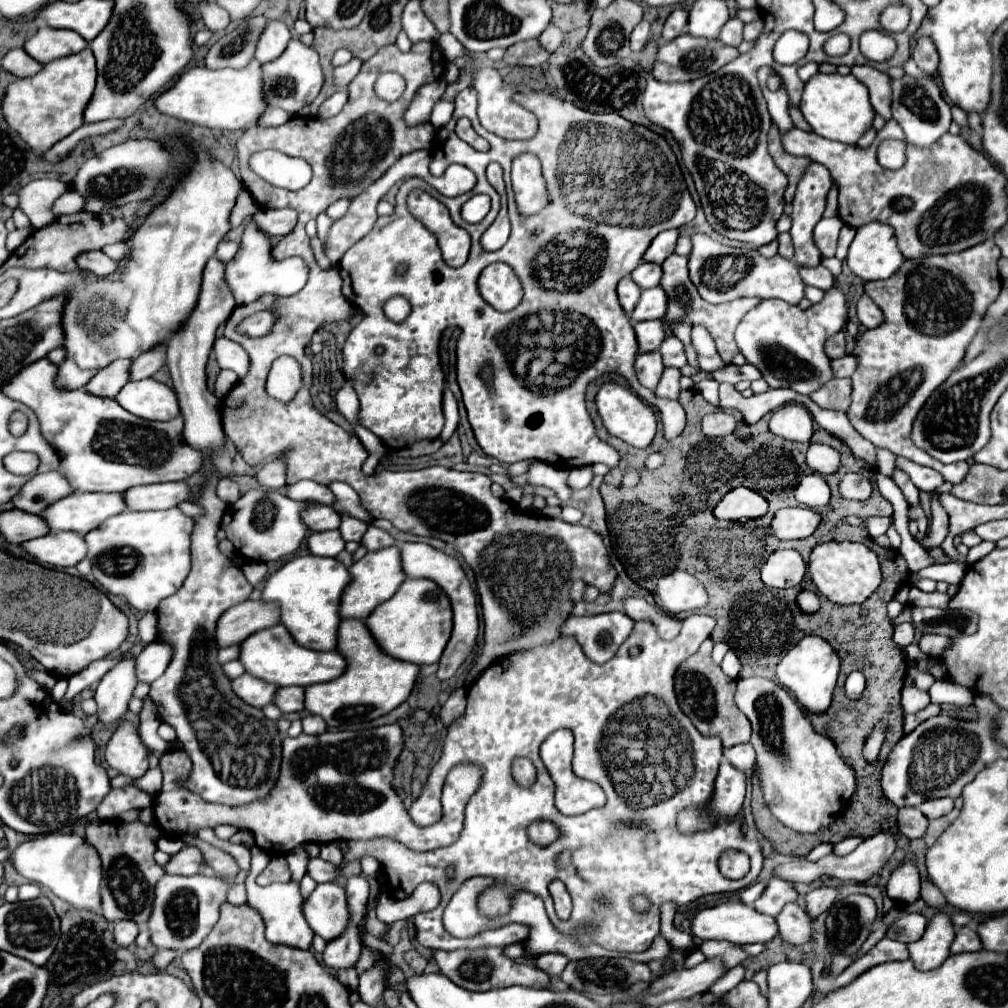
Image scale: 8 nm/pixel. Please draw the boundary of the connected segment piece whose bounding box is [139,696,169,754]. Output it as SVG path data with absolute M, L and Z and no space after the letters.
M149 696L143 700L143 710L141 710L139 718L141 718L139 734L141 734L143 742L145 742L145 746L147 746L149 750L153 750L153 752L165 754L165 752L169 750L169 744L167 744L163 738L159 738L159 734L157 734L157 728L159 728L159 724L161 724L161 720L159 720L157 708L155 708L155 704L151 702Z

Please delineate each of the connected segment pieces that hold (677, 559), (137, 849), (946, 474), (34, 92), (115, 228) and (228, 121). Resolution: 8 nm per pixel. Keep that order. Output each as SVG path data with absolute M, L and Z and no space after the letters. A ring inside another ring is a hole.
M683 390L681 396L679 396L679 402L681 406L685 408L687 412L687 426L683 430L681 436L677 436L673 440L673 452L667 452L667 458L663 462L661 468L655 470L655 474L641 474L641 484L637 484L633 490L623 490L619 484L605 484L603 480L603 486L601 486L601 496L603 496L603 502L605 502L605 508L607 508L607 526L609 526L609 534L611 534L611 544L613 544L613 552L617 554L617 558L621 560L623 568L629 570L629 574L671 574L673 570L685 570L689 574L701 574L705 572L705 576L701 578L701 582L707 586L707 592L709 592L709 606L703 608L703 614L709 614L717 620L717 626L711 634L711 640L717 644L717 642L725 642L729 644L729 648L739 656L741 664L743 664L743 670L739 676L765 676L765 678L775 678L775 666L779 664L779 660L787 654L789 648L793 648L803 636L809 636L809 634L815 634L815 636L821 636L825 638L833 648L835 652L839 654L841 658L841 668L845 670L845 674L851 674L853 670L861 670L867 678L867 690L863 692L861 700L847 700L845 696L845 690L843 690L843 682L837 684L837 690L833 694L833 702L831 702L831 708L825 712L825 714L817 714L817 716L811 716L811 724L817 732L825 734L827 738L831 738L841 754L841 758L845 760L847 766L853 768L855 772L855 778L857 778L857 790L855 794L851 796L849 800L849 806L847 810L829 826L829 828L823 828L819 830L817 834L813 836L807 836L807 834L797 834L795 830L789 830L787 826L783 826L773 814L771 810L767 808L765 800L763 800L763 792L761 792L761 784L759 784L759 778L757 778L757 768L753 770L751 774L751 782L753 782L753 796L751 796L751 808L753 808L753 818L755 818L755 826L757 830L771 842L771 846L779 852L779 854L785 854L785 856L805 856L813 846L821 844L821 842L829 842L829 844L837 844L839 840L847 838L847 836L861 836L861 838L871 838L873 834L877 832L897 832L897 806L893 806L881 792L881 786L879 786L879 780L881 780L881 768L885 764L885 760L877 760L877 762L867 762L863 758L863 744L869 736L869 732L873 730L873 726L881 720L885 720L889 724L889 732L887 732L887 740L883 746L895 746L901 738L903 738L903 710L901 710L901 688L903 688L903 682L905 682L905 674L907 674L907 660L901 652L901 648L897 648L893 644L893 624L887 616L887 604L893 600L895 592L905 584L907 580L907 574L909 574L909 568L905 564L895 564L897 560L897 550L893 548L881 548L879 544L875 544L871 540L871 536L867 534L865 528L853 528L853 526L847 526L843 524L841 520L849 514L855 514L859 518L869 518L869 516L891 516L887 512L891 512L891 504L889 500L885 500L877 486L875 486L875 478L873 478L873 470L867 468L863 462L859 462L849 446L845 446L839 438L831 436L829 432L825 430L819 430L817 424L813 424L813 438L811 442L823 442L827 446L833 446L841 452L841 462L843 466L839 468L837 474L831 474L831 476L825 476L827 484L833 488L831 492L831 500L829 504L825 506L825 514L823 514L823 522L821 526L815 530L815 534L811 534L809 538L803 538L803 540L795 540L795 542L781 542L777 540L773 534L771 534L771 518L775 516L775 512L779 508L787 508L787 506L797 506L797 500L795 500L795 488L799 484L799 480L803 478L803 474L807 472L807 462L805 462L805 452L807 452L807 444L799 444L799 442L789 442L789 440L783 440L781 436L775 436L771 430L769 430L769 416L763 416L759 422L755 424L743 424L743 434L741 436L727 436L727 438L707 438L703 432L701 432L701 418L703 414L715 410L711 408L711 404L707 404L703 400L703 396L697 392L697 390ZM847 472L865 472L865 476L873 482L873 494L859 502L859 500L845 500L841 498L839 494L839 480L847 474ZM737 486L747 486L751 490L755 490L757 494L761 494L767 502L769 502L769 512L759 518L759 520L741 520L739 522L727 522L727 520L717 520L713 516L713 508L715 504L733 488ZM829 540L857 540L857 542L863 542L867 544L877 556L879 556L879 562L885 570L885 578L879 586L879 596L871 596L867 600L869 606L865 606L869 612L867 616L863 618L859 614L861 606L859 604L853 604L853 606L845 606L845 610L831 610L833 604L827 602L825 598L821 598L821 610L817 610L815 614L805 614L803 610L799 610L797 606L797 592L799 590L777 590L777 588L769 588L761 582L759 578L759 570L761 566L765 564L765 560L769 558L769 552L773 550L781 550L781 548L793 548L797 550L801 556L809 556L811 550L817 546L817 544L823 544L823 542L829 542Z
M101 820L87 826L87 842L93 844L103 860L103 880L101 880L101 914L109 920L133 920L137 924L147 924L149 910L153 904L153 890L165 870L155 862L153 854L157 850L157 840L163 836L157 824L145 822L121 822L121 820Z
M993 240L977 244L969 250L945 254L945 256L925 256L917 260L905 260L901 268L887 280L867 282L865 294L875 300L875 304L883 310L883 324L871 330L865 330L861 338L855 340L851 354L857 358L857 372L853 374L853 394L851 406L847 408L847 418L851 426L877 448L889 450L893 454L905 456L921 466L937 470L945 478L945 482L959 484L969 470L967 462L943 464L931 458L925 450L917 448L911 442L911 426L927 402L927 398L949 378L949 374L959 368L965 348L971 338L977 334L981 320L1001 292L1001 278L997 272L999 250Z
M91 48L43 66L35 76L13 82L3 98L3 114L9 126L21 134L35 154L47 152L55 142L69 136L83 124L83 110L95 88L95 56Z
M79 212L69 216L59 216L55 222L35 230L9 258L7 266L23 266L23 268L51 268L57 272L79 272L77 256L91 250L101 250L107 244L127 240L127 222L113 218L111 224L103 224L99 216L91 212Z
M257 60L249 62L245 70L209 70L209 68L189 68L181 74L177 84L167 90L155 102L157 110L179 120L187 120L199 126L217 130L247 130L263 116L267 110L263 94L263 70Z

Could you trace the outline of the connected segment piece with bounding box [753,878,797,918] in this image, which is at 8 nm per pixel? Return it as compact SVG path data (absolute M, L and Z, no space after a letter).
M771 878L765 886L765 892L753 902L753 908L761 914L775 918L787 902L795 902L795 900L797 900L797 892L793 886L789 886L789 882Z

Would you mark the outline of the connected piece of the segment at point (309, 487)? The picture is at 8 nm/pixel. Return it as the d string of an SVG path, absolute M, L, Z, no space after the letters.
M295 482L295 484L287 484L287 496L291 500L315 500L321 504L329 504L335 500L333 492L329 488L321 488L321 484L317 482Z

